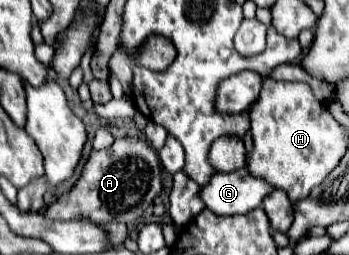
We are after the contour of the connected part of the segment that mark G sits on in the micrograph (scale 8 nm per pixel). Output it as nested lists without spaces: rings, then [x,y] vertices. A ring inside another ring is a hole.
[[[244,167],[234,173],[214,173],[206,185],[202,185],[198,197],[206,209],[218,215],[240,215],[262,205],[262,199],[272,187],[252,177]]]

